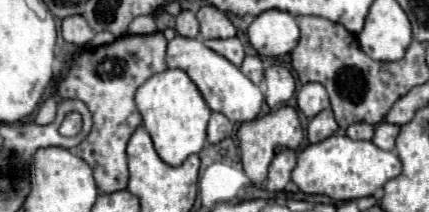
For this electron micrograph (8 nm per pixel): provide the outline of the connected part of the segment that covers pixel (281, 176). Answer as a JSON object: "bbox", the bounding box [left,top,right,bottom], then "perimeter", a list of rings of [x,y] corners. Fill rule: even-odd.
{"bbox":[267,148,297,192],"perimeter":[[[283,148],[271,162],[269,166],[269,176],[267,176],[267,190],[269,192],[281,192],[287,182],[291,180],[291,172],[297,164],[297,154],[293,150]]]}

